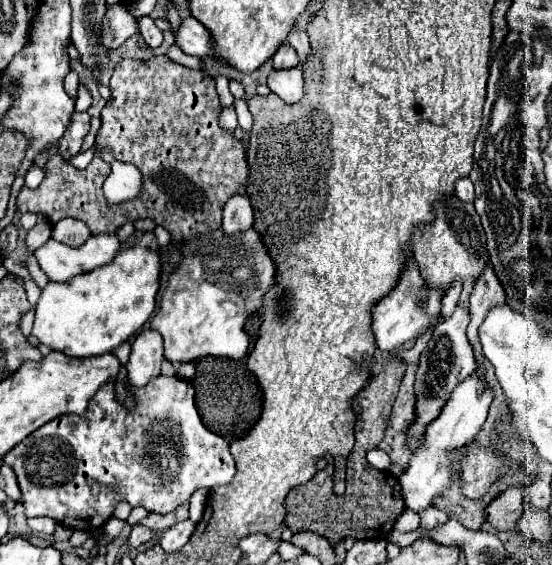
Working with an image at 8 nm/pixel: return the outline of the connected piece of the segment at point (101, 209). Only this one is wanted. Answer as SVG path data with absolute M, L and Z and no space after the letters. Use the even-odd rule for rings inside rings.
M154 56L146 62L142 60L122 60L116 64L114 74L110 78L112 98L102 110L102 126L96 136L96 154L88 168L76 170L68 162L64 162L58 154L50 158L48 166L44 168L46 178L40 188L30 190L22 188L18 196L18 210L44 214L48 224L56 224L62 218L76 218L86 222L92 234L114 234L122 224L134 222L138 218L152 218L156 224L162 224L176 242L188 242L190 238L216 230L222 224L222 208L232 194L246 194L246 178L248 178L248 164L246 154L242 150L240 140L236 140L230 132L224 132L218 126L220 102L216 94L214 80L200 72L190 70L182 64L172 62L168 56ZM110 146L116 154L116 160L134 164L144 178L142 190L136 200L122 202L122 204L108 204L102 192L102 184L110 174L110 164L102 160L100 150Z

